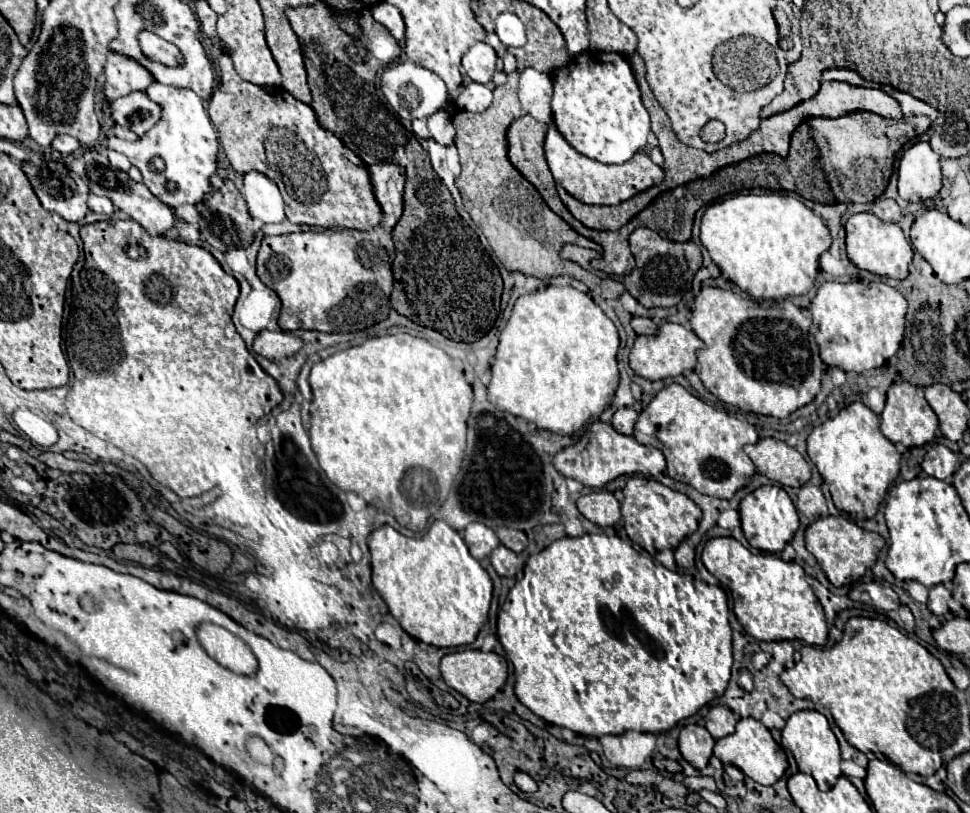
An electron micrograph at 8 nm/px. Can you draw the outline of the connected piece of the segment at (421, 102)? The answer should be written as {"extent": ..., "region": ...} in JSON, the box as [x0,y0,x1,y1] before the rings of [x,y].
{"extent":[380,60,446,120],"region":[[[408,60],[386,68],[382,72],[380,86],[382,86],[382,92],[388,100],[388,104],[402,120],[428,118],[430,114],[438,112],[444,106],[444,98],[446,98],[444,82],[440,82],[440,76],[436,76],[430,70],[424,70],[422,66],[416,66],[414,62],[408,62]]]}

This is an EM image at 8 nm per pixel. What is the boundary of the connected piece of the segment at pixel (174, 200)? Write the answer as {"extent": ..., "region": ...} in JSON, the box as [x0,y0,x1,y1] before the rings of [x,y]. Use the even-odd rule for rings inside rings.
{"extent":[108,82,218,208],"region":[[[158,82],[150,84],[144,94],[160,104],[162,118],[134,142],[110,136],[108,148],[128,156],[132,166],[142,172],[142,180],[148,190],[164,204],[176,208],[182,204],[202,202],[214,190],[210,176],[214,176],[218,170],[216,130],[210,124],[202,100],[196,98],[192,90],[176,90],[170,86],[160,86]],[[158,160],[162,160],[162,166],[158,166]]]}

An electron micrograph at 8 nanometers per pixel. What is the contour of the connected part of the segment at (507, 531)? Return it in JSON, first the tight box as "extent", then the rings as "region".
{"extent":[496,528,528,554],"region":[[[496,528],[496,536],[500,538],[500,542],[506,546],[506,548],[510,548],[512,552],[516,552],[516,554],[520,554],[526,546],[528,546],[528,538],[526,538],[526,534],[524,532],[520,532],[520,530],[512,530],[512,528]]]}

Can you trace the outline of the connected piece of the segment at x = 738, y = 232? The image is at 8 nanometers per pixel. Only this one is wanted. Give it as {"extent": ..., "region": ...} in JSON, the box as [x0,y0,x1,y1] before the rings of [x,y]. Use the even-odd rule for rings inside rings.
{"extent":[700,194,832,298],"region":[[[740,194],[706,208],[700,224],[700,242],[742,292],[752,298],[804,296],[816,280],[818,258],[830,248],[832,238],[810,208],[790,194]]]}

